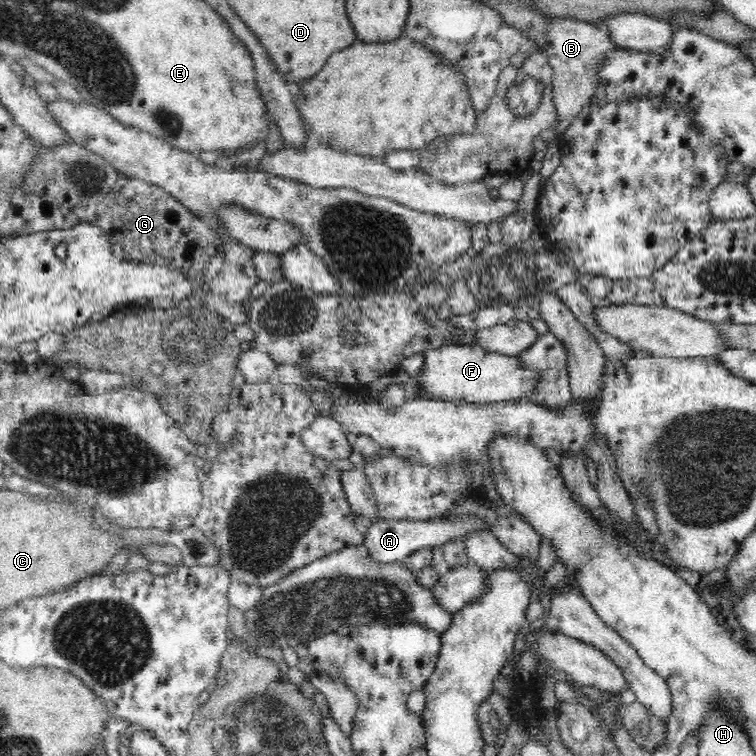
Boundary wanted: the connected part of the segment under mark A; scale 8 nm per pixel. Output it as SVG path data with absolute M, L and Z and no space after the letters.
M436 517L428 521L398 521L398 520L378 520L372 523L367 535L365 536L364 546L366 546L368 555L374 563L378 565L388 565L391 563L402 562L412 551L419 548L432 546L444 546L448 540L458 538L463 541L470 532L474 530L488 530L484 520L474 520L473 517L464 517L462 520L451 523L446 518Z

